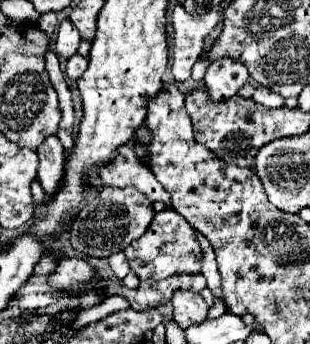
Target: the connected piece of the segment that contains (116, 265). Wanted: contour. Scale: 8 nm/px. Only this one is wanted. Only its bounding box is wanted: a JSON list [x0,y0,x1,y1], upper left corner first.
[109,252,129,278]

